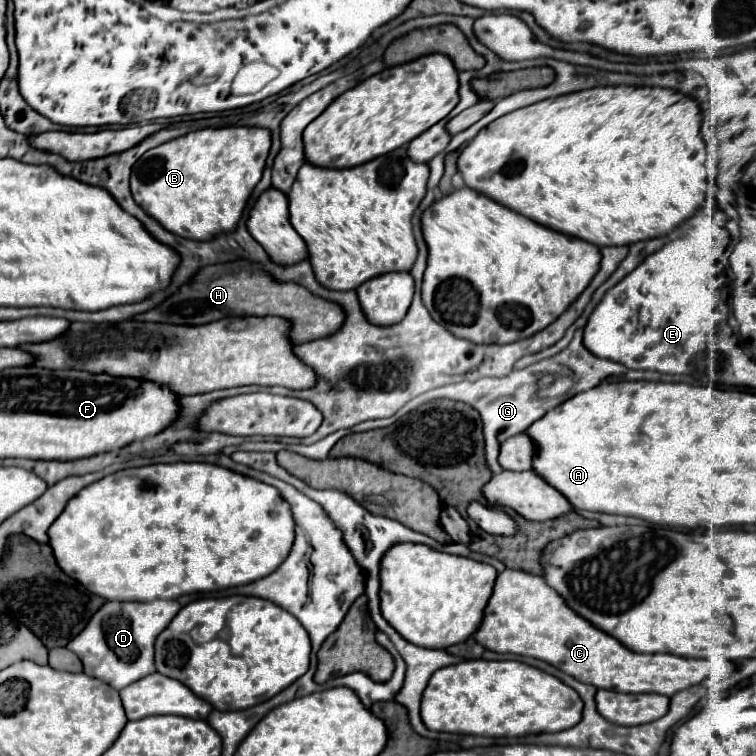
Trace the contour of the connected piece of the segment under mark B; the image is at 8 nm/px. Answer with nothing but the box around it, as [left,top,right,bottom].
[130,128,270,240]

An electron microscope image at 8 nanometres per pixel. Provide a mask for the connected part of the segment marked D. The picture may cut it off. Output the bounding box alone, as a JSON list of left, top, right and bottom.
[68,600,182,690]

